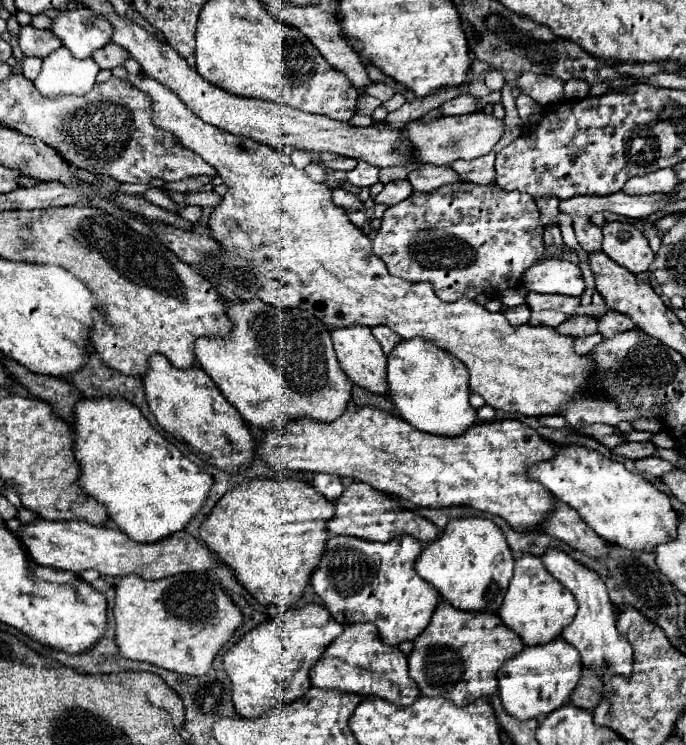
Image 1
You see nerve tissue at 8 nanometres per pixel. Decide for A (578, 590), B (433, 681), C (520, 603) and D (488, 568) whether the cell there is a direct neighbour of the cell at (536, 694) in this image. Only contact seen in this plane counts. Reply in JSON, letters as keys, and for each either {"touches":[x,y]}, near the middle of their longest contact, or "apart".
{"A":{"touches":[573,647]},"B":{"touches":[501,666]},"C":{"touches":[543,643]},"D":"apart"}

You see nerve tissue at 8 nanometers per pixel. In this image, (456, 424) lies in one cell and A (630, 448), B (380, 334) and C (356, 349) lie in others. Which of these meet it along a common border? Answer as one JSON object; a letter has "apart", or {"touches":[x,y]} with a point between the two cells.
{"A":"apart","B":{"touches":[394,345]},"C":{"touches":[385,375]}}

